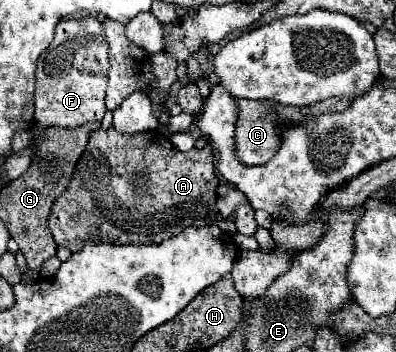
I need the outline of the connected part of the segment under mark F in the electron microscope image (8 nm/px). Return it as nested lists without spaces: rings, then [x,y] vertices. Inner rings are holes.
[[[97,18],[61,20],[55,38],[37,62],[35,124],[77,128],[87,122],[101,122],[105,114],[105,90],[109,76],[109,48],[103,38],[103,24]]]

